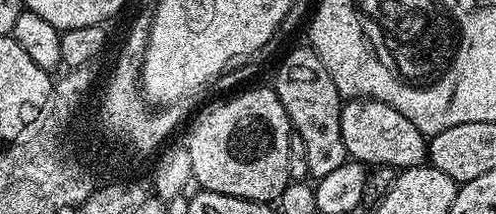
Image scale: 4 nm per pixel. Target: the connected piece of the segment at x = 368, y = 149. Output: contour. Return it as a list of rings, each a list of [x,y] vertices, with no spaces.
[[[346,99],[340,113],[340,137],[344,137],[344,149],[347,156],[355,163],[371,165],[379,163],[382,167],[394,167],[393,169],[405,169],[408,167],[420,167],[428,159],[428,139],[422,134],[404,113],[396,113],[392,105],[384,105],[376,99]]]

